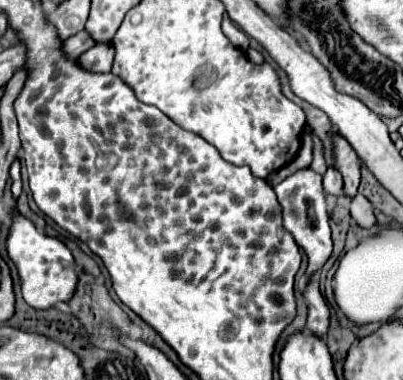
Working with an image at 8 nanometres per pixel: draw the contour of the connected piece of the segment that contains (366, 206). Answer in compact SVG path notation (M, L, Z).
M357 194L353 200L351 200L351 218L361 226L361 228L373 228L375 226L375 214L373 214L373 206L371 202Z

